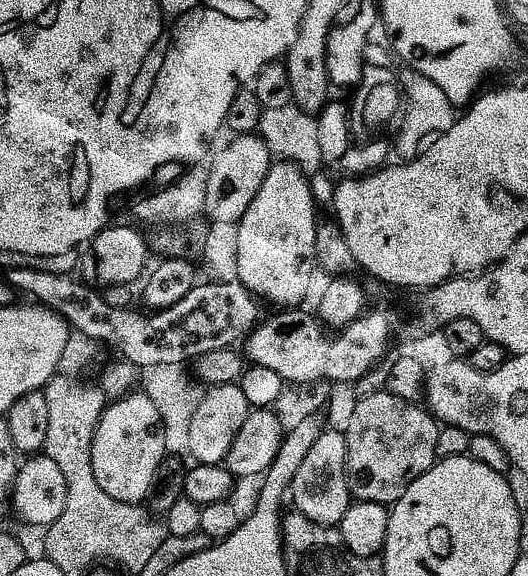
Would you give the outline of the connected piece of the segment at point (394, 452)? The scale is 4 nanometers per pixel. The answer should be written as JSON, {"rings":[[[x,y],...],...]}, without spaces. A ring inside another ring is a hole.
{"rings":[[[377,392],[360,399],[345,434],[345,475],[350,496],[356,501],[383,506],[397,503],[415,479],[437,461],[436,447],[441,430],[437,419],[418,404]]]}

